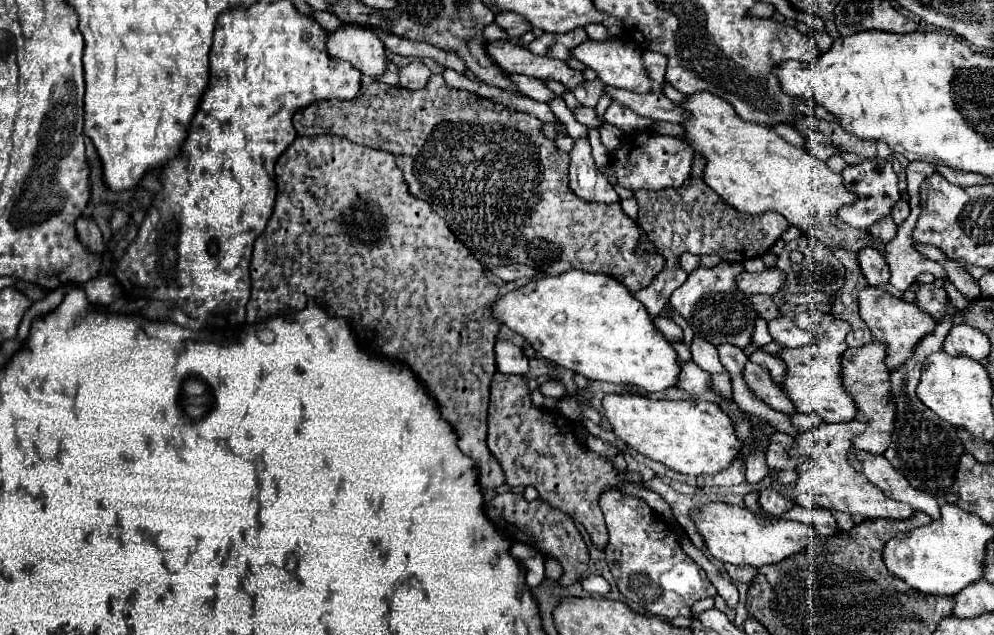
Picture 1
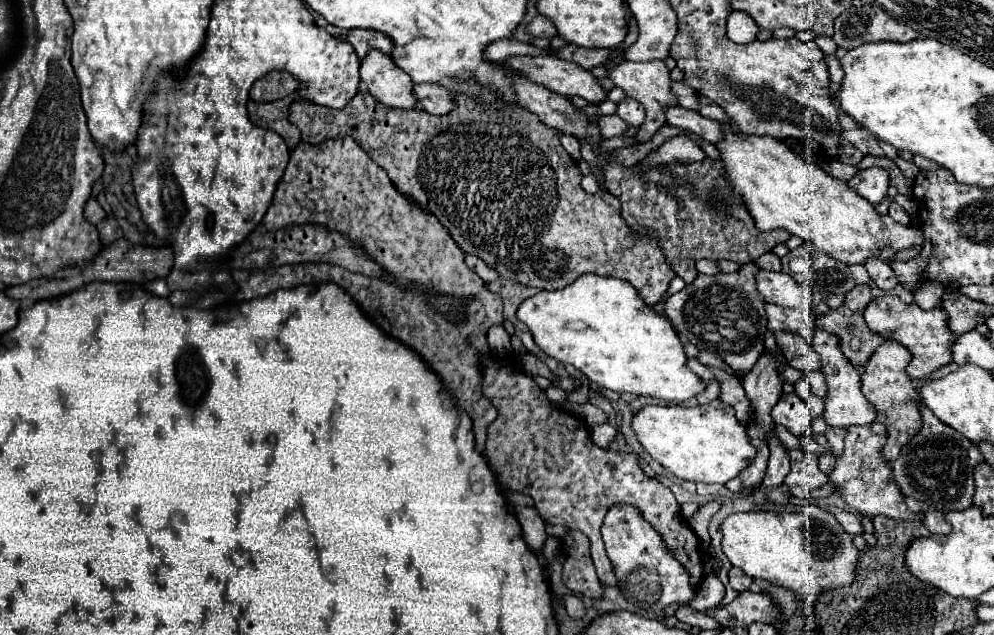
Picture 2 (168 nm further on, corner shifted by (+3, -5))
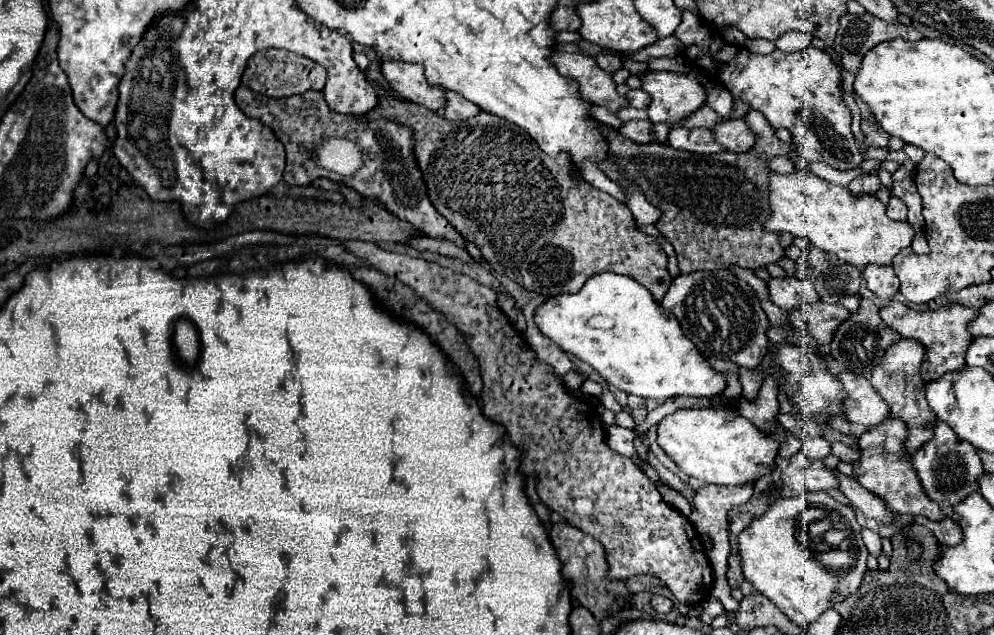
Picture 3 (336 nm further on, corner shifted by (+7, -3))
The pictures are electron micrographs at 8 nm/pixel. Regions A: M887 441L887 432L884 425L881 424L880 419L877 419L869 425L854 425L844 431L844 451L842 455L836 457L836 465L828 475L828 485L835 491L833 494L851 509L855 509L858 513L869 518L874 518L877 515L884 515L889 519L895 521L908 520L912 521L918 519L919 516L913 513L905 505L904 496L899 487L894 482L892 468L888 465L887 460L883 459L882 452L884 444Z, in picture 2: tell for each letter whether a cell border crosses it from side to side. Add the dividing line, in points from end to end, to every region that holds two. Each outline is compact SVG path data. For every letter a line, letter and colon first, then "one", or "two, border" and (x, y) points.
A: one

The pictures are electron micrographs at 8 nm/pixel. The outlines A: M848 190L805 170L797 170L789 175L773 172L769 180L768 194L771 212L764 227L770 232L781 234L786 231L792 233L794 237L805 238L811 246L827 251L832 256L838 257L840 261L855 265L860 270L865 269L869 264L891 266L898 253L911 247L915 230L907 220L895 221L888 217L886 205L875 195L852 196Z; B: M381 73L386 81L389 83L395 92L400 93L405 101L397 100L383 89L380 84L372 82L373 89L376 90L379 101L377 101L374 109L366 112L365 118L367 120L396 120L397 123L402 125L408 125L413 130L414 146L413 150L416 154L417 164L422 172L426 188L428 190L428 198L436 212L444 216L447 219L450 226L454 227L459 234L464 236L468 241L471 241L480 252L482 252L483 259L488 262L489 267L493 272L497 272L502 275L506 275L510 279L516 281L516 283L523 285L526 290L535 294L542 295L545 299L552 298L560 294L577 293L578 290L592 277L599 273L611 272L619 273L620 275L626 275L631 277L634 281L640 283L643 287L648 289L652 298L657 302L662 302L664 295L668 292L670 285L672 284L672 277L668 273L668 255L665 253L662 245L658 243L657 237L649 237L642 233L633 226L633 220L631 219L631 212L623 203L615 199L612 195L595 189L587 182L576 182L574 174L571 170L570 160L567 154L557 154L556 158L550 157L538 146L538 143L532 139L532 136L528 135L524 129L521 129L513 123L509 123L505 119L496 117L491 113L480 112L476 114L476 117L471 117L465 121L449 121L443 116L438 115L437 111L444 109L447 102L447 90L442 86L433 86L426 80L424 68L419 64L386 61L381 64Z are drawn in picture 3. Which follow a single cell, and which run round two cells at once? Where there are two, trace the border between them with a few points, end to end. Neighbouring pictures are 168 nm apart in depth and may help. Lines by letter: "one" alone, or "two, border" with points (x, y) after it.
A: one
B: two, border (406, 100), (421, 106), (436, 111)

